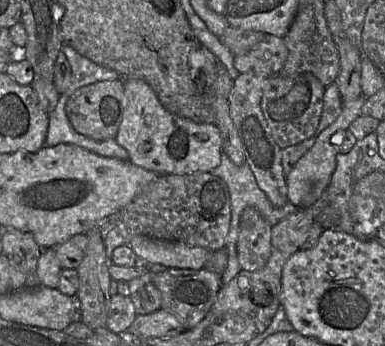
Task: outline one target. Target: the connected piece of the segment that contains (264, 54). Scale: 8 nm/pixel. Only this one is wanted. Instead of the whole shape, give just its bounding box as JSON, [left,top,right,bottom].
[233,34,288,77]

